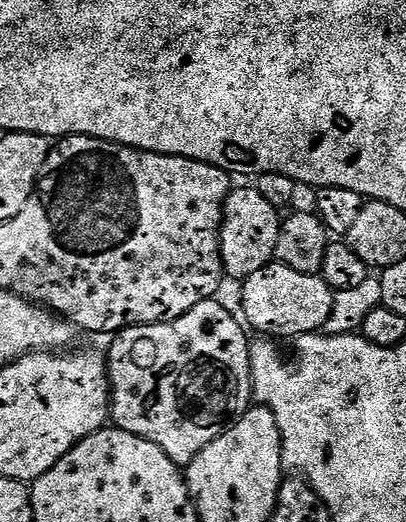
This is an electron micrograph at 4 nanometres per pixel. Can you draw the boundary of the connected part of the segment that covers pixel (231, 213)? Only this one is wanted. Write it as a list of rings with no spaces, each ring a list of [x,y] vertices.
[[[254,186],[247,188],[232,187],[223,203],[223,223],[219,226],[219,245],[223,270],[228,277],[236,282],[242,282],[257,270],[276,259],[279,251],[279,230],[281,227],[281,212],[271,205],[266,198],[261,198]]]

